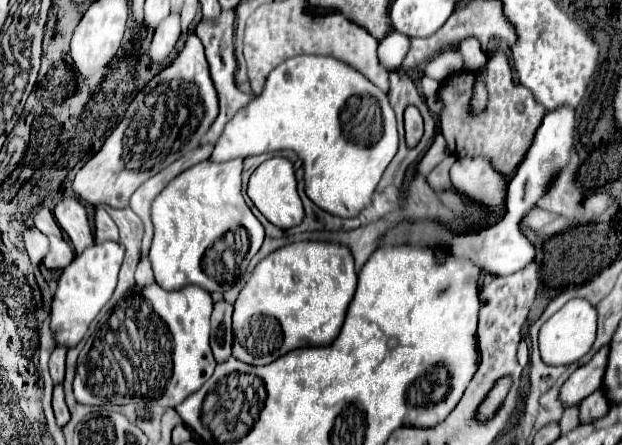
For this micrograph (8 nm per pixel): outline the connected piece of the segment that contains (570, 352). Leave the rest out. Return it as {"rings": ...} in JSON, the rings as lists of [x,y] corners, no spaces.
{"rings":[[[570,299],[558,313],[554,313],[540,329],[540,355],[548,365],[570,365],[580,361],[594,345],[598,311],[586,299]]]}

